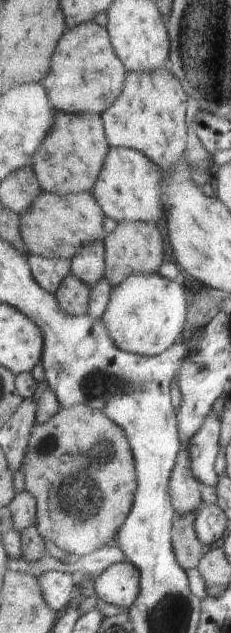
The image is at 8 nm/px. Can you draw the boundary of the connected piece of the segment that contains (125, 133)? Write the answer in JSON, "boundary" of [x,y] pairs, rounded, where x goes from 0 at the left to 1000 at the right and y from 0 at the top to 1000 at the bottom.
{"boundary":[[[727,109],[671,114],[554,114],[541,153],[455,179],[455,197],[489,232],[550,232],[615,239],[706,269],[745,265],[801,250],[814,231],[810,172],[814,142],[797,130]]]}

